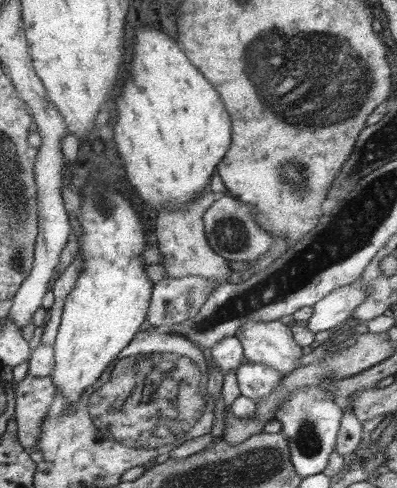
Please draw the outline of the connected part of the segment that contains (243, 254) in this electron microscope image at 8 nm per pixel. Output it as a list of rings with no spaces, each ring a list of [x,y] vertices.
[[[232,196],[215,201],[203,215],[207,239],[214,250],[229,261],[256,261],[274,243],[272,237],[259,226],[255,207]]]

